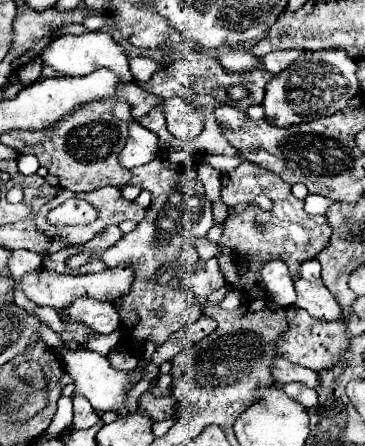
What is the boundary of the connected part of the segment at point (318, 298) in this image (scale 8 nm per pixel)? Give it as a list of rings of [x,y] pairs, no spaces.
[[[298,280],[296,282],[296,306],[304,308],[310,316],[314,318],[324,318],[324,320],[338,320],[342,314],[340,304],[336,302],[334,294],[324,286],[322,280],[310,282],[310,280]]]

